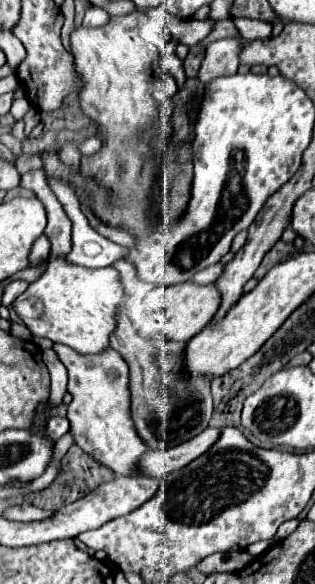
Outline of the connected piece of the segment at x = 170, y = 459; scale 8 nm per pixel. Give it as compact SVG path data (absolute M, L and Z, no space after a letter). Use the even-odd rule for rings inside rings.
M206 428L204 432L200 432L198 436L194 436L192 440L176 446L176 448L168 448L168 450L150 450L142 462L140 462L140 470L144 476L166 476L168 472L180 470L182 466L190 464L194 458L202 456L210 446L214 446L214 442L218 440L220 428Z

